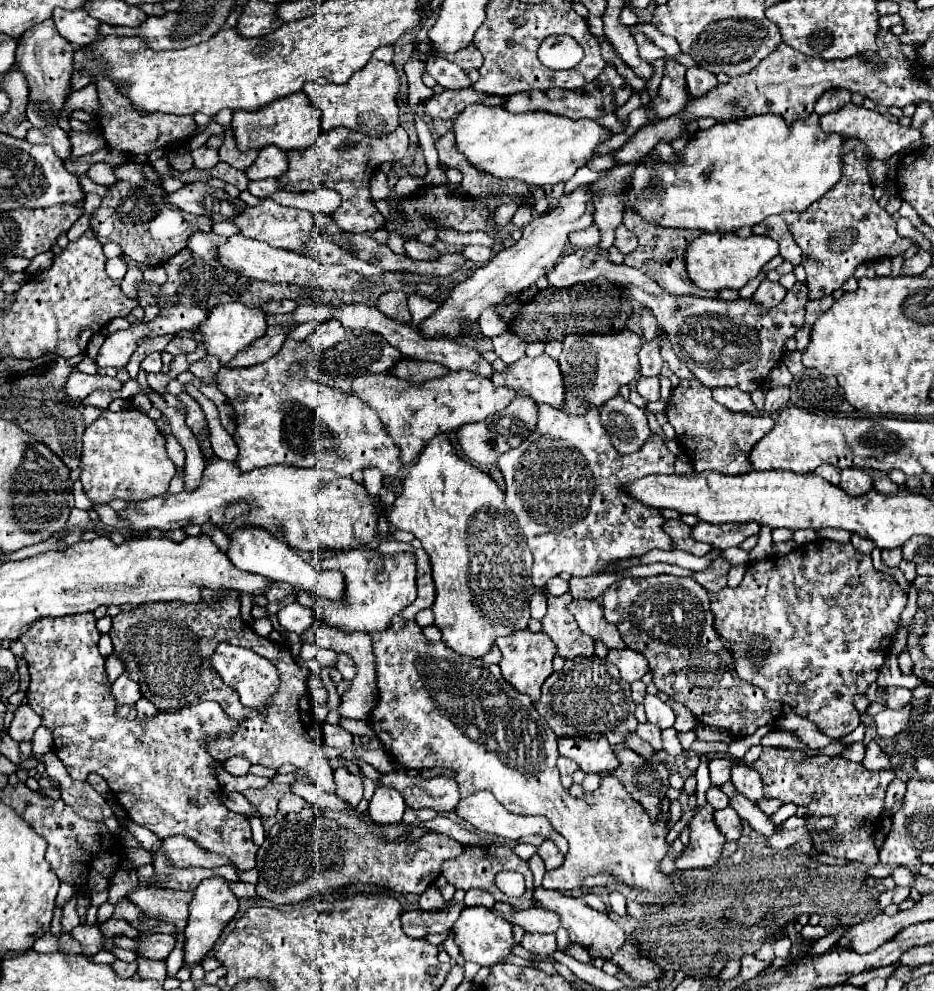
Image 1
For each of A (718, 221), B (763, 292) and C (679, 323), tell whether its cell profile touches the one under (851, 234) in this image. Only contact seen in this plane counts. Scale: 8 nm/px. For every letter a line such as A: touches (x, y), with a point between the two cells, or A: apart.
A: touches (829, 189)
B: apart
C: touches (808, 290)

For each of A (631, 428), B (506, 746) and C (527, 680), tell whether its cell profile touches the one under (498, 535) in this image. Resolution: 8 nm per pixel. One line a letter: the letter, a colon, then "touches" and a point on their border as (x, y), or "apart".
A: apart
B: touches (459, 652)
C: touches (509, 633)

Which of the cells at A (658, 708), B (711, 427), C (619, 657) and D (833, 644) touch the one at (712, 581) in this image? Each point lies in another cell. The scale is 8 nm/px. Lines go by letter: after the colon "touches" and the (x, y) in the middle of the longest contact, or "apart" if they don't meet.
A: apart
B: apart
C: apart
D: touches (718, 590)

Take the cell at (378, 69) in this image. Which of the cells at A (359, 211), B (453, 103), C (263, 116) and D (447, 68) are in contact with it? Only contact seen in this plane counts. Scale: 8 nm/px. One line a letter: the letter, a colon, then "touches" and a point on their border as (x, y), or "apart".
A: touches (360, 132)
B: apart
C: touches (316, 107)
D: apart

